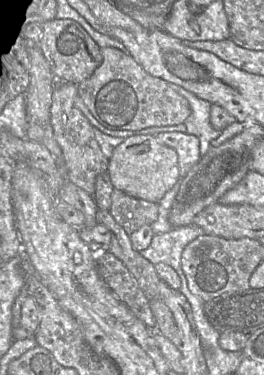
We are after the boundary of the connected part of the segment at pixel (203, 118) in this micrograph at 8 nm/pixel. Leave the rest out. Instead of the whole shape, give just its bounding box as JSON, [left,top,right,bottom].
[169,82,221,155]

